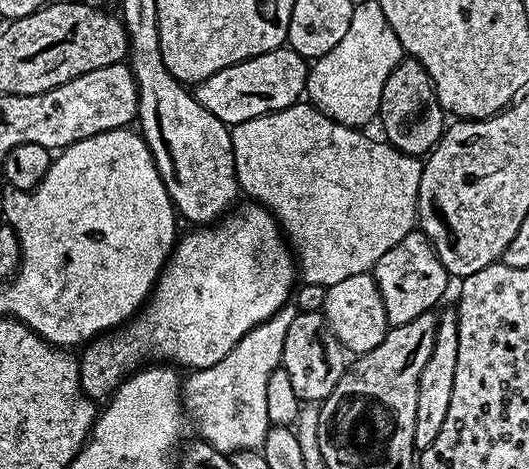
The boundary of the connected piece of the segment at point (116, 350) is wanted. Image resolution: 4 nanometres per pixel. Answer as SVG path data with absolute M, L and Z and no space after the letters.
M246 201L243 207L235 206L217 223L190 229L184 235L175 242L166 268L154 282L154 290L142 310L130 322L99 335L81 348L78 359L80 385L89 399L102 401L113 395L114 390L147 361L161 361L185 369L216 365L216 361L232 353L236 341L240 341L244 333L268 321L291 302L290 290L294 287L294 279L296 283L296 256L274 218L274 212L262 204Z

